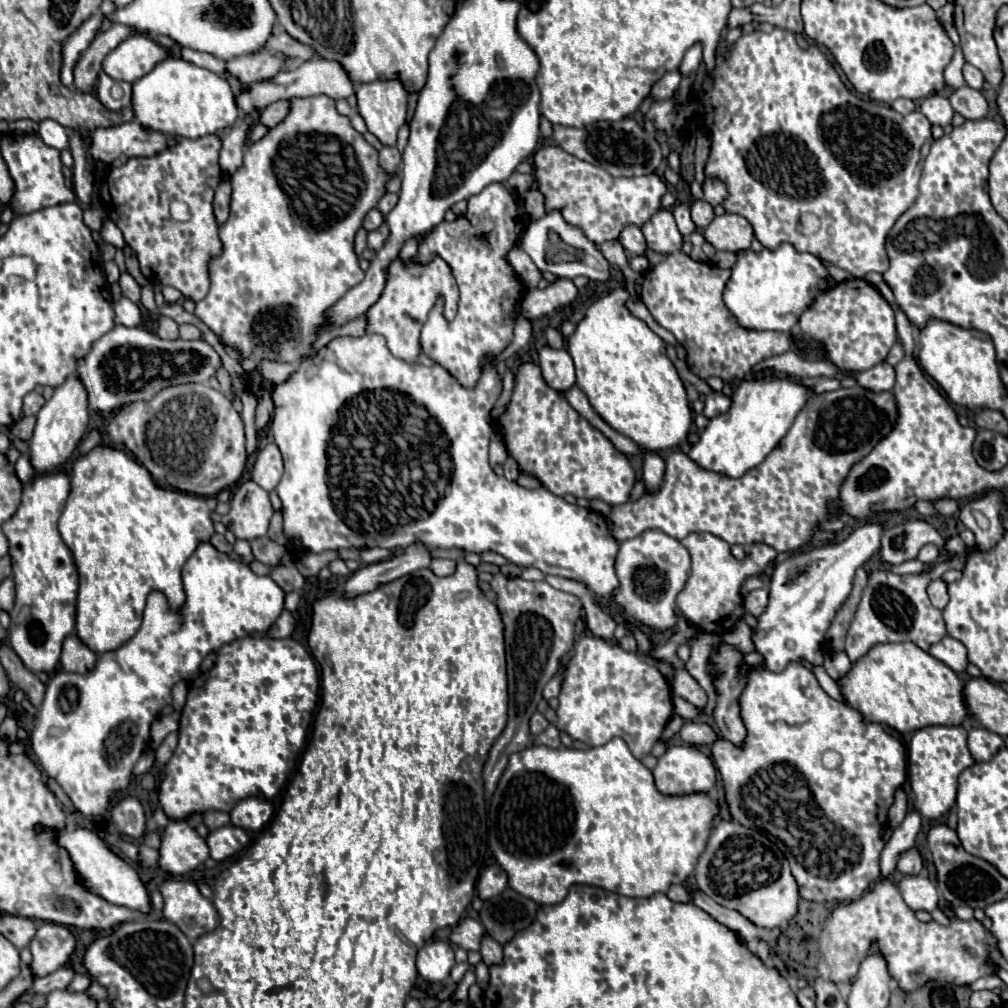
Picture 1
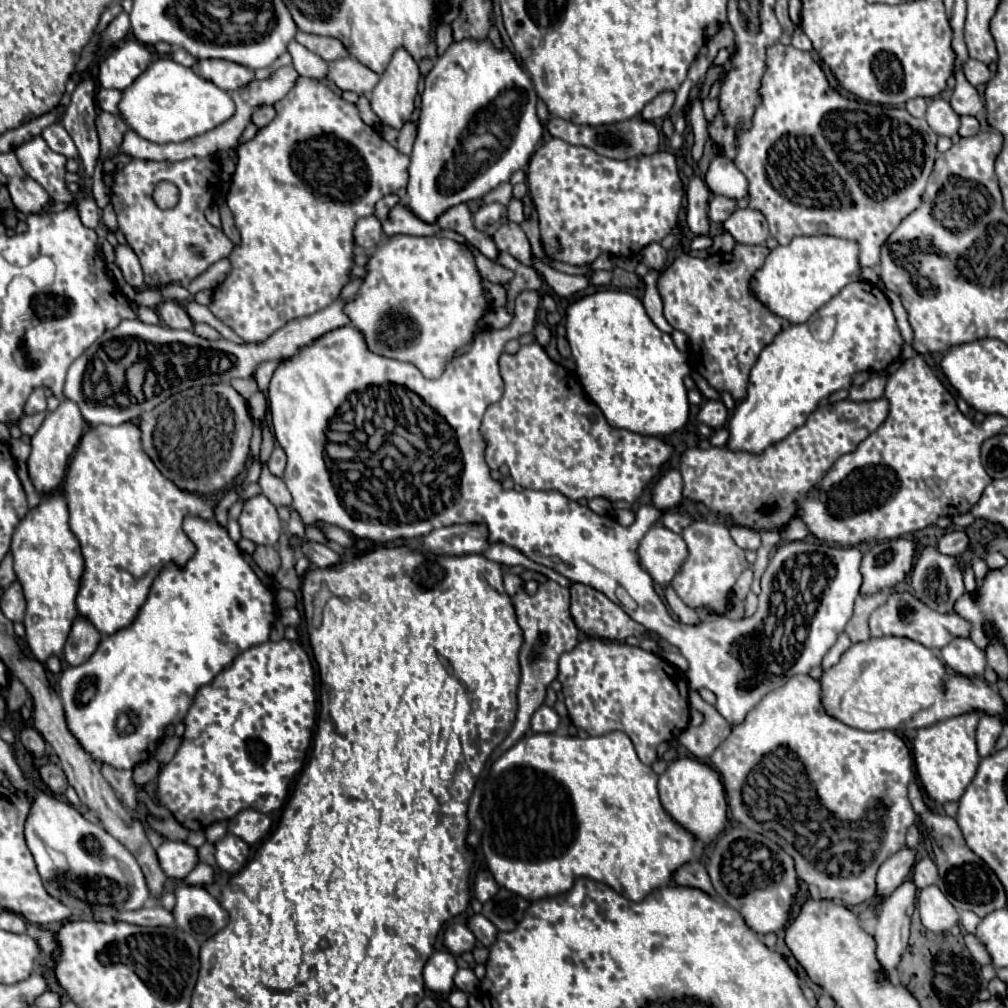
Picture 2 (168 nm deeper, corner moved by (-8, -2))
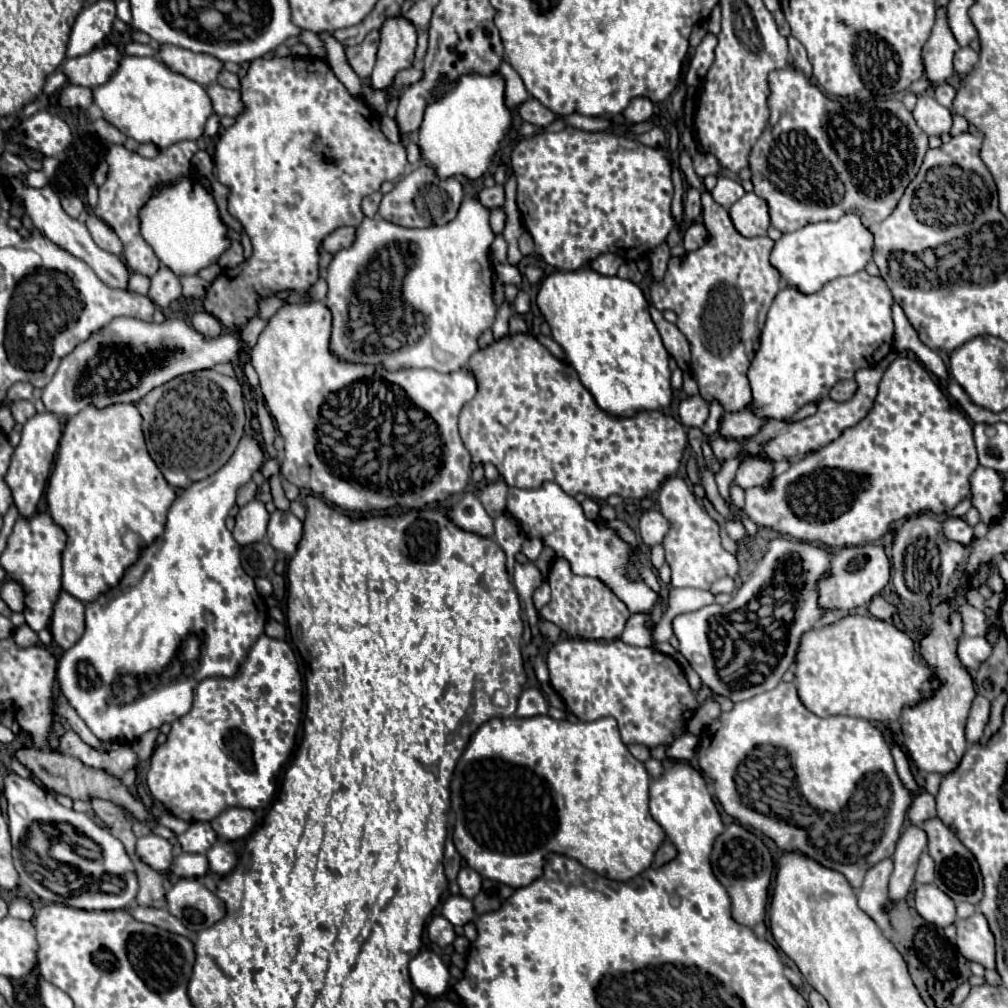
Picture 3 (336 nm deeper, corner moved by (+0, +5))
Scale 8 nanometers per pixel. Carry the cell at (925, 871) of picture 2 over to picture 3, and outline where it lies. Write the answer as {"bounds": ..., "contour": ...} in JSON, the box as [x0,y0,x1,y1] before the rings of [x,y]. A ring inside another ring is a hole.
{"bounds":[916,853,934,883],"contour":[[[928,853],[920,855],[918,867],[916,867],[916,883],[932,883],[934,881],[934,861]]]}

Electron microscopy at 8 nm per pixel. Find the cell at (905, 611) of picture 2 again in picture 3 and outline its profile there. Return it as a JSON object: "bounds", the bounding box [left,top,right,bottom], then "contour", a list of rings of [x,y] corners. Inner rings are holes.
{"bounds":[956,603,986,637],"contour":[[[962,603],[956,607],[956,613],[962,617],[962,627],[964,627],[964,635],[968,637],[976,637],[976,635],[984,635],[986,633],[986,621],[984,621],[984,613],[978,611],[976,607]]]}

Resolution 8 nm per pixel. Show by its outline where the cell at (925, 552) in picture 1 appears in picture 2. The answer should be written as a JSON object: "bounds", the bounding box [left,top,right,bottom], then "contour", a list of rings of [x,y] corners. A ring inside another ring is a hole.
{"bounds":[938,530,970,556],"contour":[[[954,530],[954,532],[944,534],[944,536],[938,540],[938,550],[940,550],[942,554],[960,556],[960,554],[968,548],[968,544],[970,544],[968,534],[966,534],[966,532],[958,532],[958,530]]]}

